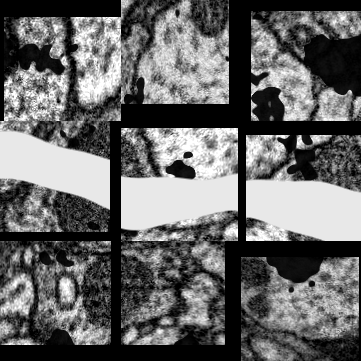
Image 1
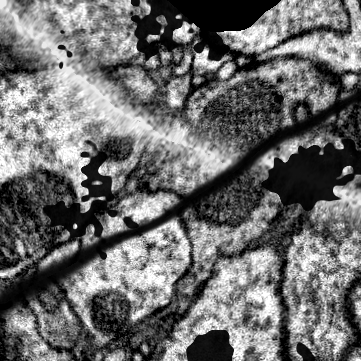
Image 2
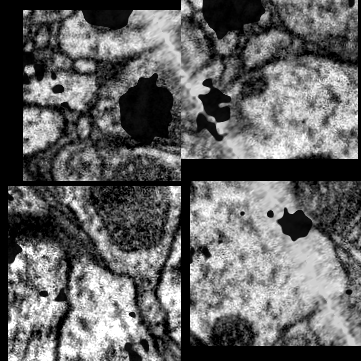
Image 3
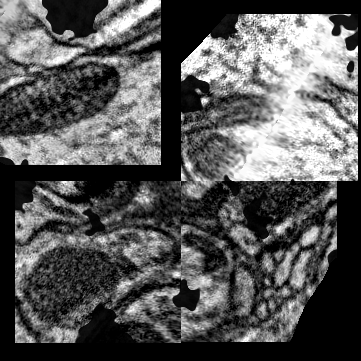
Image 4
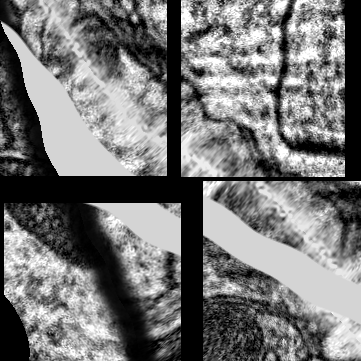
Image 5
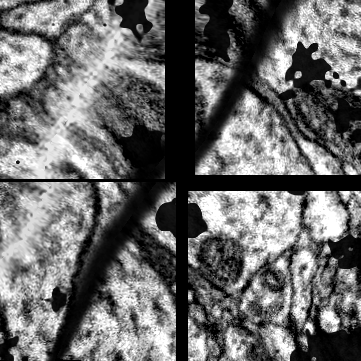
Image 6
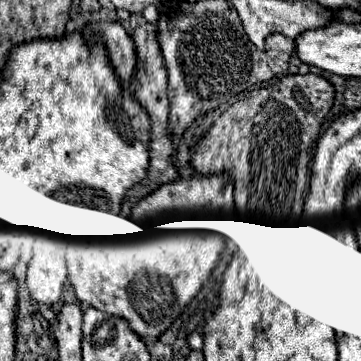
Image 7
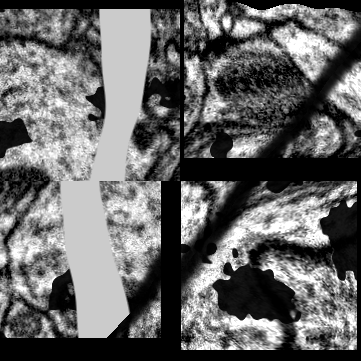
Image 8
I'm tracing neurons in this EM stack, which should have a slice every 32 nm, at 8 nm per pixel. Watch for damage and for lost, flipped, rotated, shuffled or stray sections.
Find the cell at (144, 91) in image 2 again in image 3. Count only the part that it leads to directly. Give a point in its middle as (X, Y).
(265, 47)

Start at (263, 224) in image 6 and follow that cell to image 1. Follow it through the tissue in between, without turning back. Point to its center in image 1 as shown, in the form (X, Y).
(211, 69)

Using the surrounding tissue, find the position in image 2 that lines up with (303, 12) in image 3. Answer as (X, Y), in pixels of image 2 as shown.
(112, 42)

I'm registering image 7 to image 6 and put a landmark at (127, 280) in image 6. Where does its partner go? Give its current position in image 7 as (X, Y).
(236, 328)

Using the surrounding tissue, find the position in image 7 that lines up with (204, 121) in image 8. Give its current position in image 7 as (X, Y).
(180, 127)

